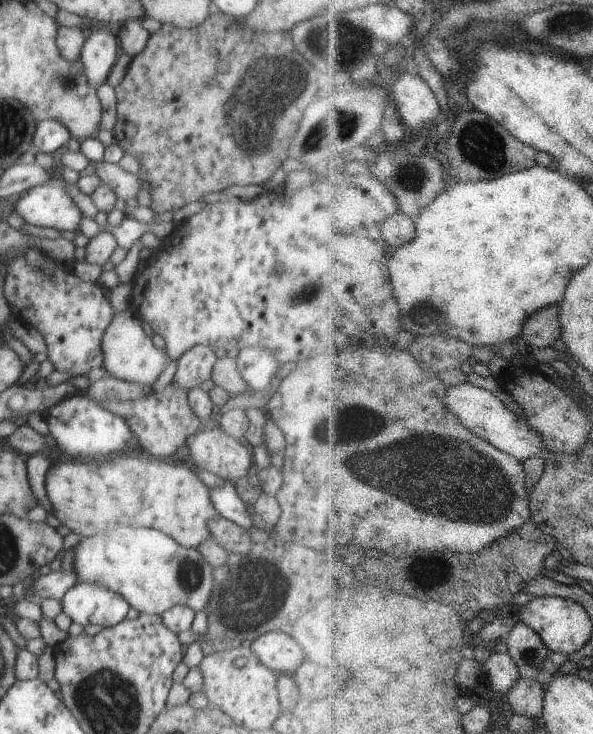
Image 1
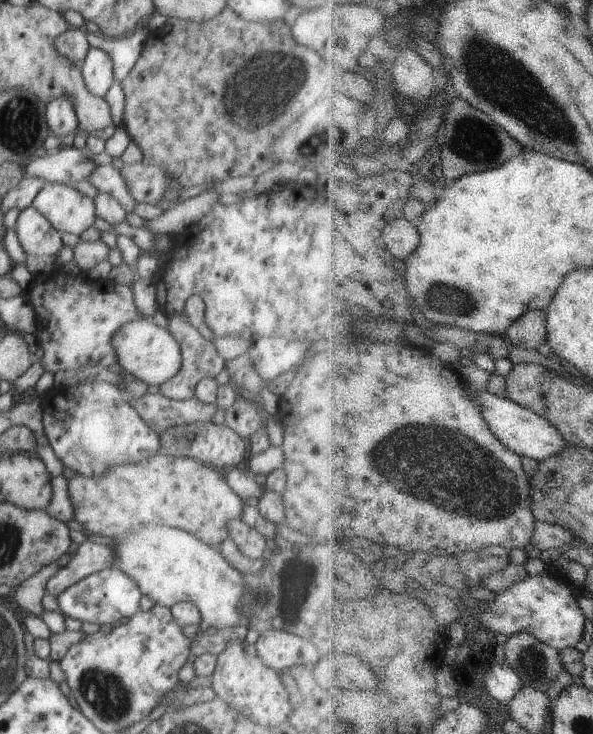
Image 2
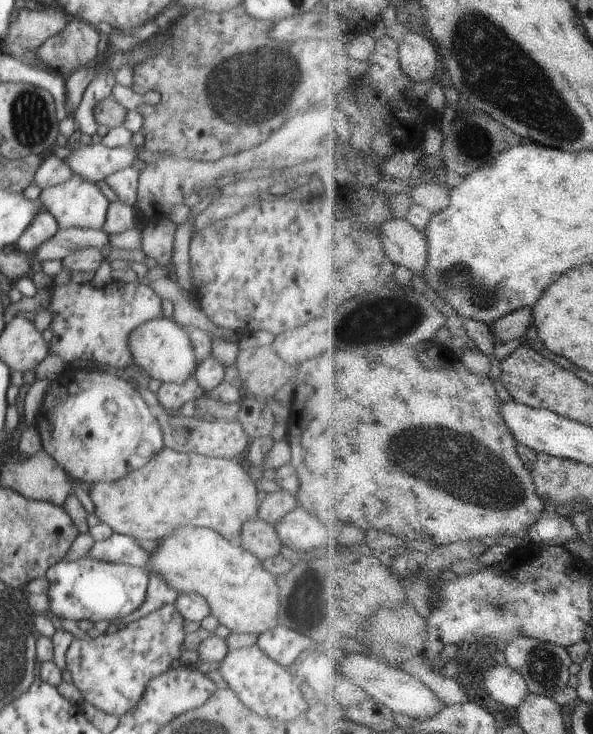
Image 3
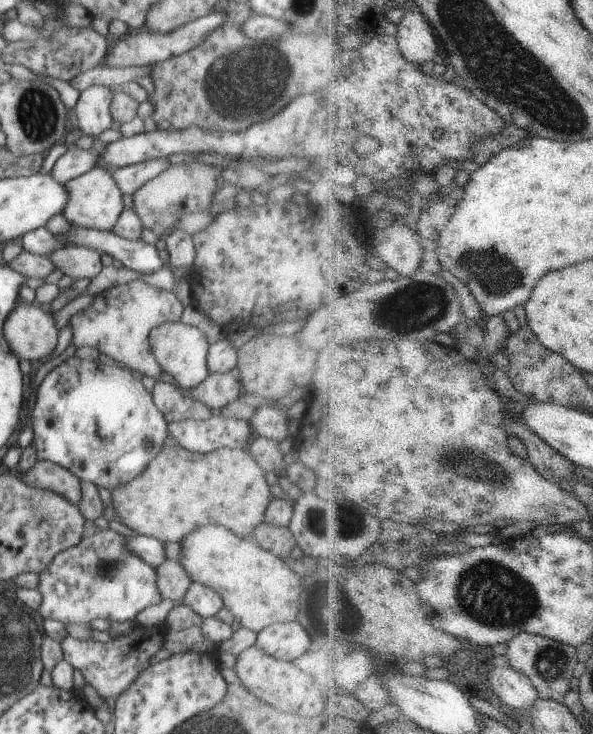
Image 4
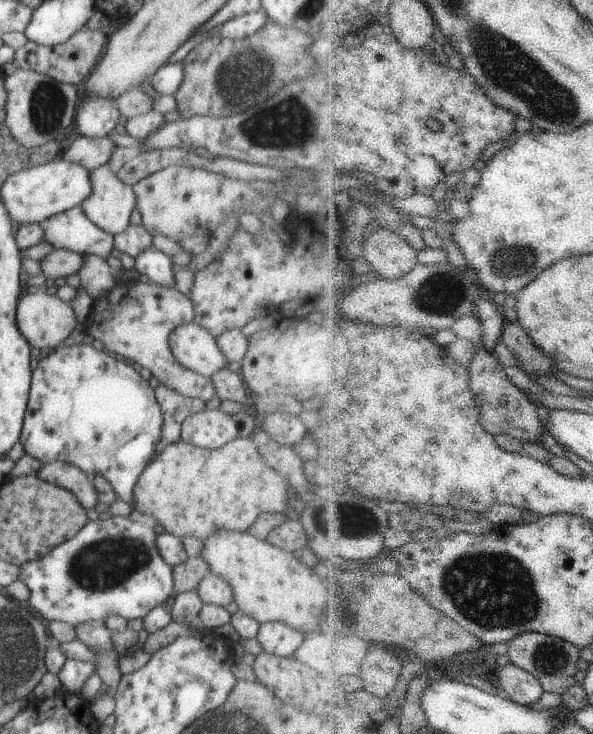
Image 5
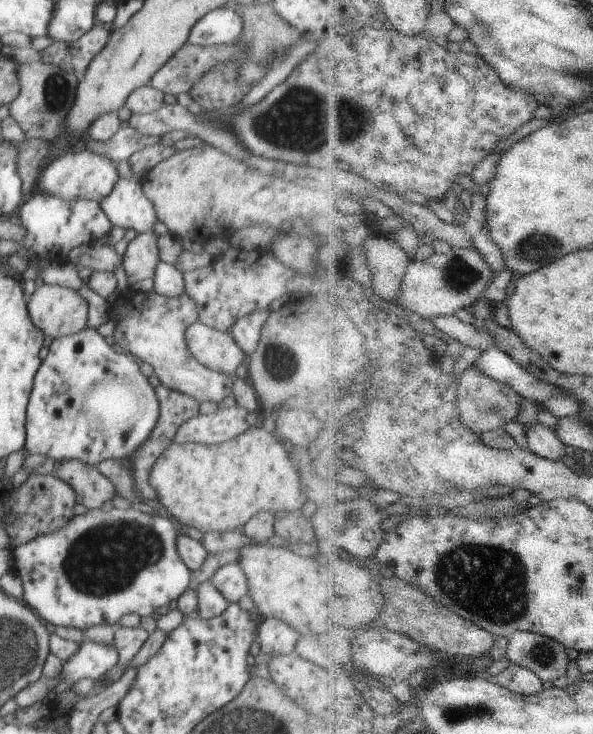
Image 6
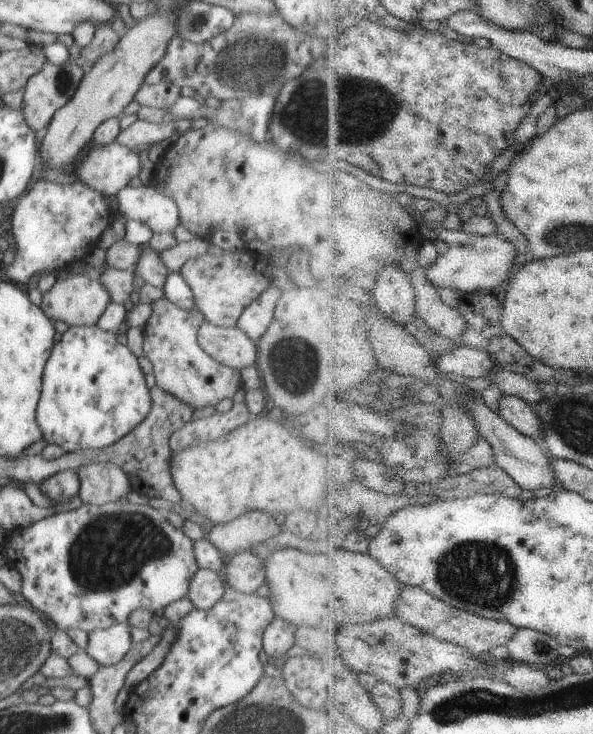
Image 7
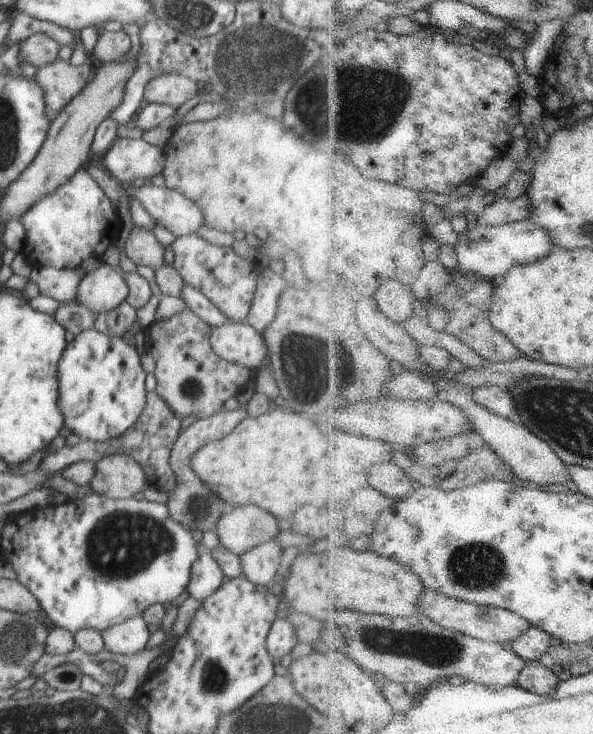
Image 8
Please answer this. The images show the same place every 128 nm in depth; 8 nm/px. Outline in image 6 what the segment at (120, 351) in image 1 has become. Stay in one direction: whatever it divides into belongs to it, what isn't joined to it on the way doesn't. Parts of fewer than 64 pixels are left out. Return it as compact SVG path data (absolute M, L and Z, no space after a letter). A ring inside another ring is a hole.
M198 320L185 330L185 343L199 363L231 376L246 357L229 331L219 331Z

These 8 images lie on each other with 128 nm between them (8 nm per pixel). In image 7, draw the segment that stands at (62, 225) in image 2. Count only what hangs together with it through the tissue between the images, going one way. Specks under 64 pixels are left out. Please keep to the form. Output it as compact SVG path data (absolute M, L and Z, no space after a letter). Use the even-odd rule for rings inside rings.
M152 184L147 186L126 185L115 196L116 200L118 200L118 208L115 213L127 218L127 220L140 220L140 222L144 222L152 230L153 234L173 232L174 228L179 224L177 204L165 194L159 193Z

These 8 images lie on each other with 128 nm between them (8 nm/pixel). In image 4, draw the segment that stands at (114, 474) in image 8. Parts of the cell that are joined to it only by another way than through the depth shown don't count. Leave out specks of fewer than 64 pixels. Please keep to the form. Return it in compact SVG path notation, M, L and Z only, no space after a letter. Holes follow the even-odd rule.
M37 459L25 473L17 475L27 485L52 491L73 505L80 502L81 480L62 465Z

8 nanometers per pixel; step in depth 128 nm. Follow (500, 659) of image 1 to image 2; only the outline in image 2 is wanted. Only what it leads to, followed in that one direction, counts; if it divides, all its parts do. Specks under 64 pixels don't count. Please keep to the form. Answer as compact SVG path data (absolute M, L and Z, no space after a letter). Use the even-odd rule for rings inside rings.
M508 662L493 664L487 674L490 694L500 702L510 704L521 692L525 682Z

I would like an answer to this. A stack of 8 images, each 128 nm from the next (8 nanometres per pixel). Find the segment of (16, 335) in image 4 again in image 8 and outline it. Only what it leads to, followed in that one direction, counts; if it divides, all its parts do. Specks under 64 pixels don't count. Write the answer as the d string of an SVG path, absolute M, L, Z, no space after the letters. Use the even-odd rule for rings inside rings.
M105 264L87 272L78 283L75 302L89 308L95 315L116 308L125 301L129 291L123 274Z

